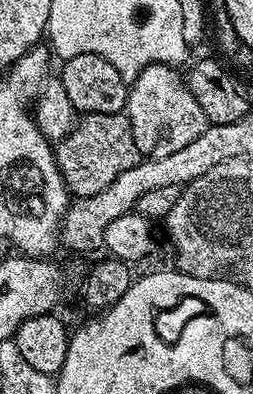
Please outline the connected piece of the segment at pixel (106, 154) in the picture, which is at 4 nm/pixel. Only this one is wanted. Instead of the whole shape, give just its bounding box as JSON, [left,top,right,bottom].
[61,113,141,200]

